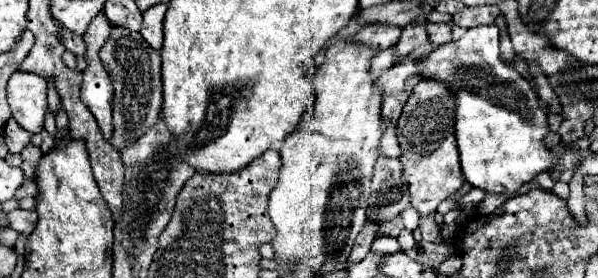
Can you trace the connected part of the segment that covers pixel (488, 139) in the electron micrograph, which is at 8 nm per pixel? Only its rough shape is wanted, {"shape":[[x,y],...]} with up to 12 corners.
{"shape":[[495,25],[417,61],[455,95],[465,179],[513,193],[557,163]]}

